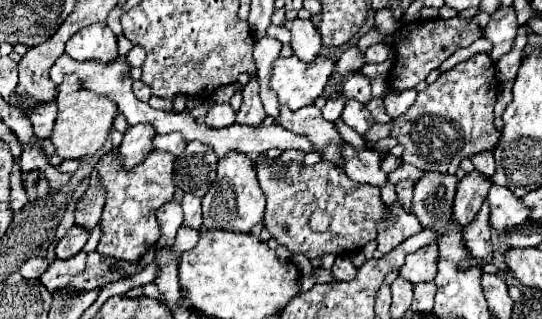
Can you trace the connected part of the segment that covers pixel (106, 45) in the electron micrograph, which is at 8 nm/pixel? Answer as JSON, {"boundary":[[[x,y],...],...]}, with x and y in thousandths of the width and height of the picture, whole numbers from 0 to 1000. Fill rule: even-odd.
{"boundary":[[[196,72],[162,78],[133,110],[133,122],[122,135],[122,166],[140,191],[207,191],[218,172],[214,110]]]}

